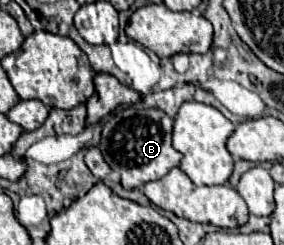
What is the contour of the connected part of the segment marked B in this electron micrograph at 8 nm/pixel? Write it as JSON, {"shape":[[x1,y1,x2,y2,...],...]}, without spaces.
{"shape":[[120,106,114,110,104,122,100,150,106,164,122,176,122,186,126,190,166,176,182,160,182,154,172,146,172,118,158,108]]}

